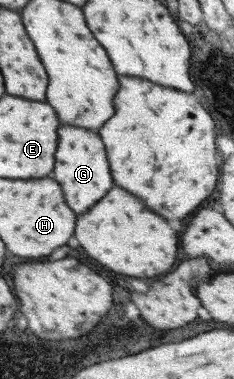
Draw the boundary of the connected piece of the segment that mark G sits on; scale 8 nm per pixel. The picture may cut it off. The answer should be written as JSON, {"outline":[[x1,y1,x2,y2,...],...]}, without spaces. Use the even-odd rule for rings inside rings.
{"outline":[[59,125,53,179,59,183,63,199,75,215,83,215,91,205,95,205,114,186,109,167,107,167,105,151,103,151,103,145,97,133]]}

